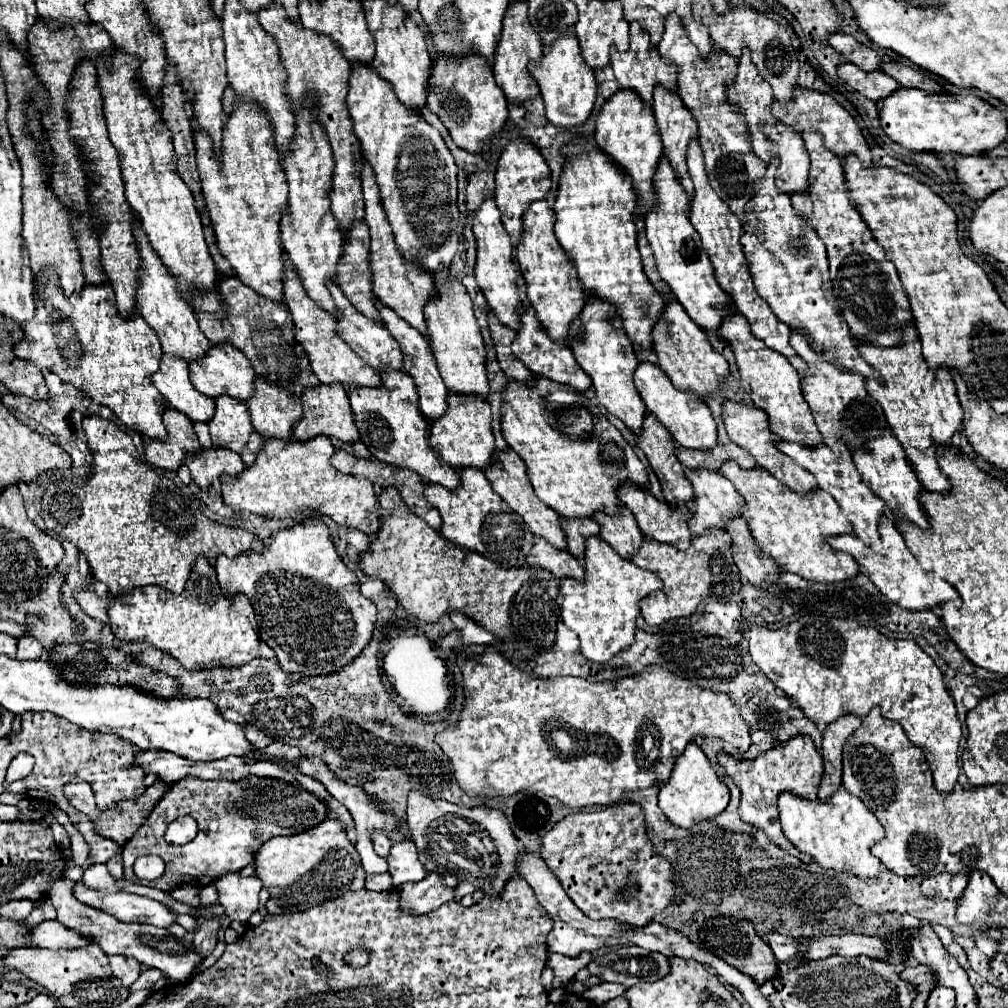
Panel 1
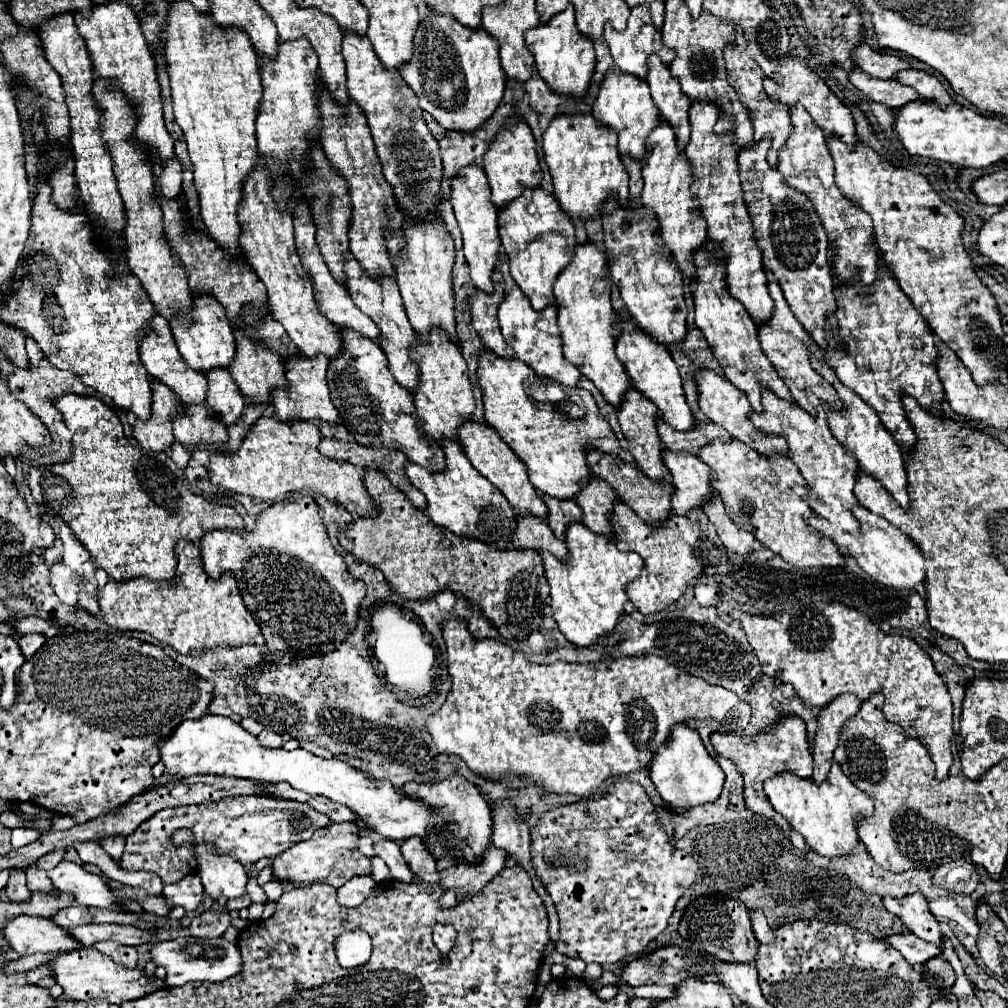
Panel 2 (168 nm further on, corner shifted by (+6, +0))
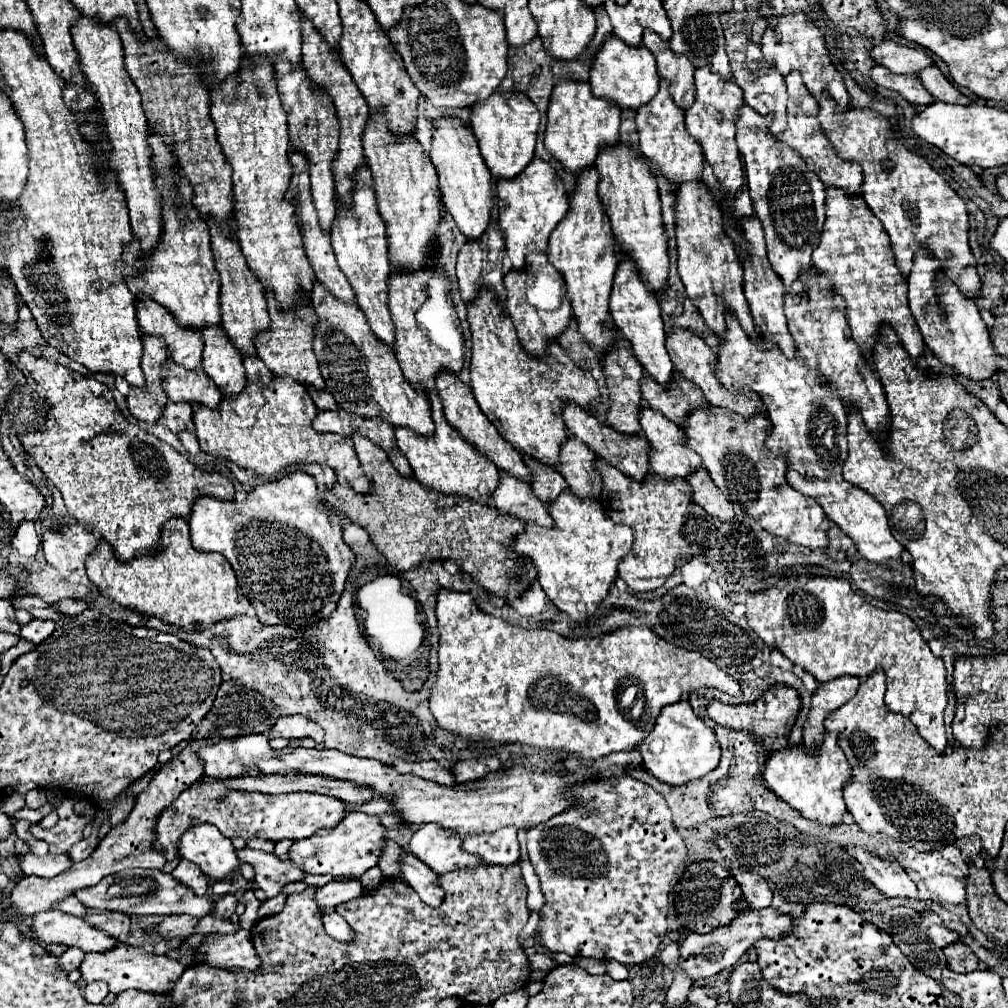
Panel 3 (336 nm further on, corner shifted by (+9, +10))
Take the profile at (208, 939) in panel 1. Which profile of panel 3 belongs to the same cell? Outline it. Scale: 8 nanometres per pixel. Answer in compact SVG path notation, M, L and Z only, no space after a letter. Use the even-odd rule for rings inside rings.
M229 893L229 895L223 895L221 899L215 901L215 907L209 915L217 917L217 919L229 919L235 913L235 907L237 907L237 899L233 893Z

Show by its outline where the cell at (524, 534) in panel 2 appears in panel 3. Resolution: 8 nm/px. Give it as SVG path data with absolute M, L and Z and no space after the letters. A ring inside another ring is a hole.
M501 471L499 489L495 489L495 507L499 513L511 515L525 523L533 521L547 529L551 529L551 525L555 525L547 507L535 497L535 493L531 493L531 485L527 485L525 481L519 481L503 471Z

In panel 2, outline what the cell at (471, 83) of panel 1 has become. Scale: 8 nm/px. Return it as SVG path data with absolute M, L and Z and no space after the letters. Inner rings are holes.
M428 9L420 17L420 25L414 35L414 55L410 57L410 63L406 63L406 67L400 67L398 71L410 85L410 89L418 95L420 107L428 111L442 127L472 133L496 111L506 87L506 73L502 71L498 53L498 41L488 35L486 29L462 27L462 23L454 23L450 15L438 15L438 11Z

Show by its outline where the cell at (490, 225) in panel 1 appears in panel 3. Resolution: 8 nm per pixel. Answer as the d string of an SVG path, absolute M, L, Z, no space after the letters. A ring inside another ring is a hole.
M441 117L435 121L435 135L431 145L431 161L439 173L439 189L443 193L443 203L447 213L455 219L459 231L467 239L477 239L485 233L491 221L493 209L493 183L491 173L479 153L479 145L469 127L459 125L451 117Z

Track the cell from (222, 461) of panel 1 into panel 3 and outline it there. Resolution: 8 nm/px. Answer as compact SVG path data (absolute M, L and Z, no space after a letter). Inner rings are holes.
M167 363L167 397L173 403L191 403L191 405L205 405L209 409L219 409L223 395L215 385L211 385L211 379L199 371L199 373L187 373L187 369L179 369L179 365Z

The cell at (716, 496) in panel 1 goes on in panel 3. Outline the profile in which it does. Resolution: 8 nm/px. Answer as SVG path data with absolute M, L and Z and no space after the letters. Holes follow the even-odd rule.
M643 407L639 415L641 429L651 445L651 471L665 481L675 477L687 479L695 467L701 465L699 455L685 445L685 433L681 427L673 425L659 411Z

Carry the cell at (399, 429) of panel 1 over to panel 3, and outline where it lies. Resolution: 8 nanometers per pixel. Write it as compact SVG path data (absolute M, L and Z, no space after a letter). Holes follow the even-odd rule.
M315 283L311 305L319 317L315 335L315 355L321 367L321 375L327 383L327 391L337 405L353 415L365 419L381 419L393 427L407 427L421 437L433 437L433 421L427 397L415 393L399 369L395 351L383 345L371 331L363 311L357 305L341 305L323 285Z

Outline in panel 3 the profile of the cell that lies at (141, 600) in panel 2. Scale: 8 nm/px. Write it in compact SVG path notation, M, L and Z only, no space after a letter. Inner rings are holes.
M179 517L163 525L161 541L153 555L135 557L127 563L117 561L113 549L101 539L91 557L87 557L87 575L103 597L117 601L125 609L177 625L187 633L211 629L215 623L241 617L249 609L249 601L237 589L237 577L229 561L219 553L195 551L189 541L189 525Z

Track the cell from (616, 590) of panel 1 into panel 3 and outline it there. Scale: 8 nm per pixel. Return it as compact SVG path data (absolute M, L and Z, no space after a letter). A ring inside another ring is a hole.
M563 493L555 505L547 505L555 527L543 529L539 525L525 525L523 537L515 537L515 549L529 555L539 571L539 583L549 601L577 625L597 611L601 601L617 579L617 567L633 547L633 533L627 525L617 525L607 517L597 501L579 501L573 493Z

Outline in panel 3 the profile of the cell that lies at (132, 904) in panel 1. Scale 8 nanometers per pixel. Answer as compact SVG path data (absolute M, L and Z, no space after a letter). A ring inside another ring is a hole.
M31 853L25 855L21 861L21 869L25 875L37 875L37 877L55 877L63 871L67 871L73 865L71 857L67 853L61 855L45 855L45 857L35 857Z

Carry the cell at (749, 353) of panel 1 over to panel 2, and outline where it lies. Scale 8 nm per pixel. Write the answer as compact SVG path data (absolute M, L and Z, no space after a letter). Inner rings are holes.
M708 241L706 247L702 247L702 251L694 255L694 265L698 267L698 271L690 281L690 291L696 305L696 325L704 333L714 357L724 369L726 379L730 379L738 389L746 393L752 409L758 413L762 411L762 403L760 403L762 385L768 385L780 399L792 401L786 383L778 377L776 369L772 367L772 363L768 361L768 357L760 347L756 335L758 331L756 323L750 319L742 303L738 303L738 299L734 299L730 291L726 291L726 271L724 271L726 259L722 259L722 251L718 251L718 243ZM702 251L706 251L706 255L702 255Z

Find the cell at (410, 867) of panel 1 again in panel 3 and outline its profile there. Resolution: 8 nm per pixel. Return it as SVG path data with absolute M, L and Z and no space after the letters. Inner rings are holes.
M431 823L419 827L413 833L409 851L439 875L463 867L475 867L481 863L479 857L471 857L471 853L465 853L461 849L459 837Z

